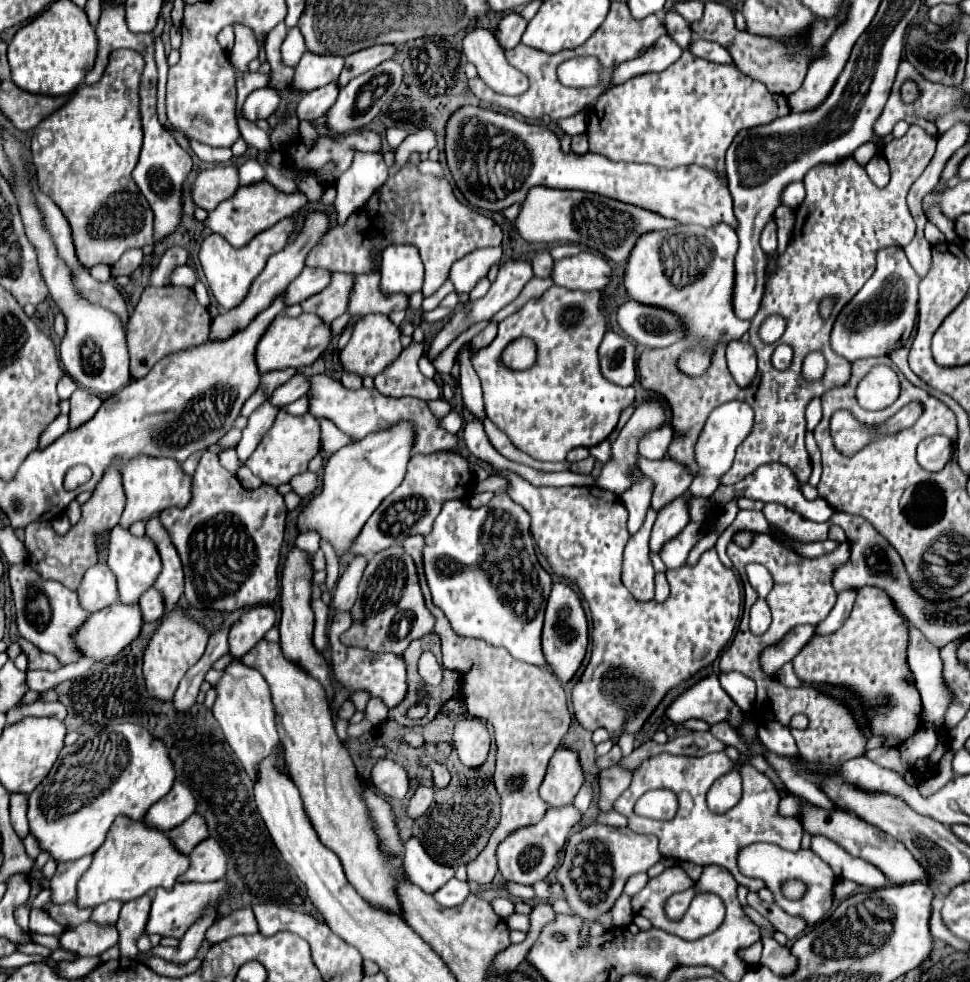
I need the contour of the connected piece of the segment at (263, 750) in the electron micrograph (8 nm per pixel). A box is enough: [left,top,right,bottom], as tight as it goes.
[213,658,279,782]

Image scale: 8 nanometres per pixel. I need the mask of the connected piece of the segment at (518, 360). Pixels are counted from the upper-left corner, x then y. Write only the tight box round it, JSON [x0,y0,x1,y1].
[501,338,537,370]

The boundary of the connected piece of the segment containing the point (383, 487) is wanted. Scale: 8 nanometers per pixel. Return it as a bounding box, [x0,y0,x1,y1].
[299,422,413,554]

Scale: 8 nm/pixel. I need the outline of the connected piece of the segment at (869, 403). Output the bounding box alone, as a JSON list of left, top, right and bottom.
[857,386,899,410]

